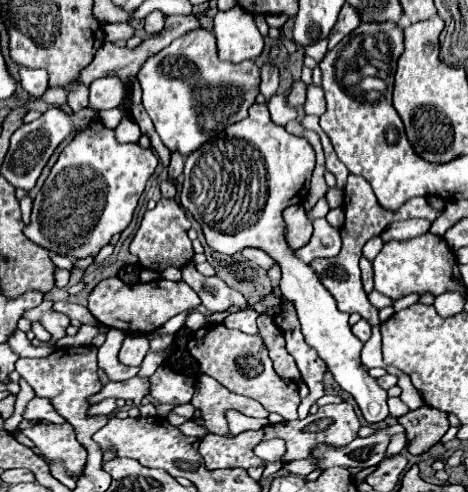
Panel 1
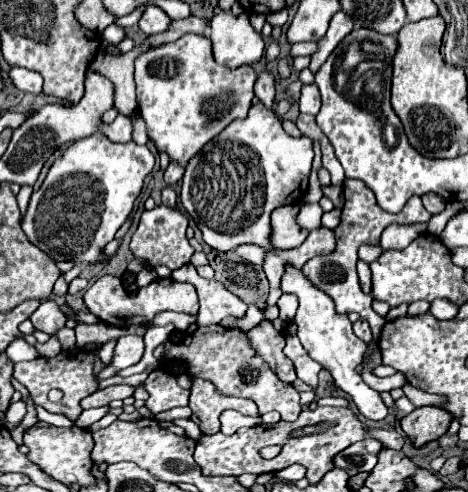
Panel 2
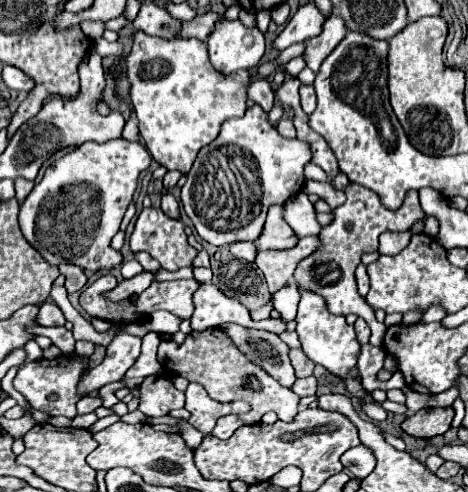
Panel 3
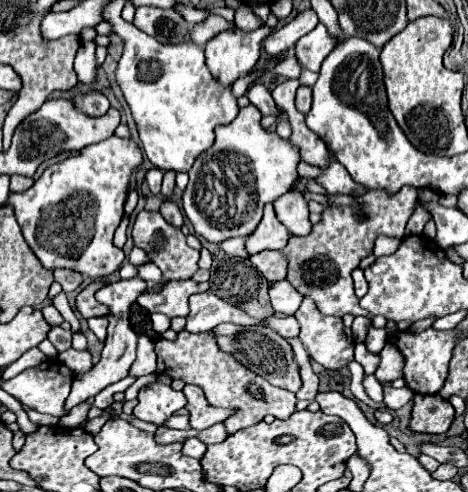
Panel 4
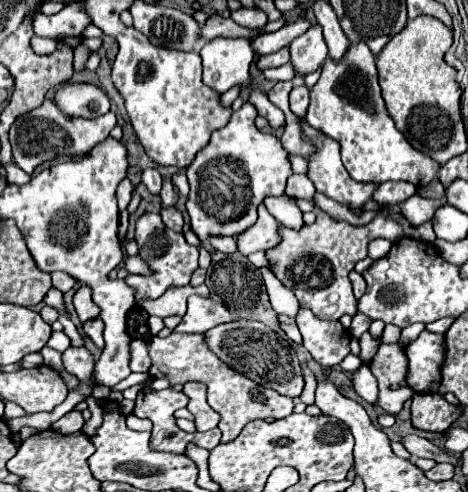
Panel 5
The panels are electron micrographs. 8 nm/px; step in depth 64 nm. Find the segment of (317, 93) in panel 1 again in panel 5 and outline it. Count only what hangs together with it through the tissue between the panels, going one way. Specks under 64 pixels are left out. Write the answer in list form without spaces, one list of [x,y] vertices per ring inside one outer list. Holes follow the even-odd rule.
[[[298,86],[290,92],[290,108],[294,114],[304,116],[304,112],[308,110],[308,100],[310,100],[308,94],[310,94],[310,90],[306,86]]]

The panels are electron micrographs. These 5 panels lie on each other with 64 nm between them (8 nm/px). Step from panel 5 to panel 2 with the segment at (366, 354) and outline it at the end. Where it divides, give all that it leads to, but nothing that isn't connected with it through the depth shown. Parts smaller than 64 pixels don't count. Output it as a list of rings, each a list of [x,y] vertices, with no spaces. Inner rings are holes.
[[[348,178],[344,182],[344,208],[342,208],[342,222],[340,226],[334,230],[336,234],[336,250],[332,254],[326,254],[326,256],[316,256],[312,260],[308,260],[302,270],[304,274],[320,288],[324,290],[336,304],[336,312],[338,314],[350,314],[350,312],[358,312],[362,318],[368,320],[373,338],[378,340],[380,336],[380,330],[384,326],[384,318],[378,316],[374,310],[372,310],[372,296],[366,296],[360,288],[360,282],[358,282],[358,272],[356,272],[356,262],[358,262],[358,248],[362,244],[378,244],[380,242],[380,234],[386,226],[390,224],[418,224],[418,222],[428,222],[432,218],[432,214],[422,206],[422,200],[420,196],[412,196],[408,200],[408,204],[398,212],[398,214],[390,214],[390,212],[384,212],[376,198],[374,198],[374,192],[362,182],[362,180],[352,180]]]

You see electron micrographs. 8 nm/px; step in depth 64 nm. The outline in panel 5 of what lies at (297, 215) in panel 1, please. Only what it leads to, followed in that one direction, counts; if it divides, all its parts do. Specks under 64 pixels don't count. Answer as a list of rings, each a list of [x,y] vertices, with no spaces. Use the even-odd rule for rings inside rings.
[[[260,204],[260,216],[258,222],[248,228],[248,232],[242,232],[238,236],[238,252],[248,256],[258,250],[270,250],[276,244],[280,244],[280,224],[276,218],[266,210],[264,204]]]

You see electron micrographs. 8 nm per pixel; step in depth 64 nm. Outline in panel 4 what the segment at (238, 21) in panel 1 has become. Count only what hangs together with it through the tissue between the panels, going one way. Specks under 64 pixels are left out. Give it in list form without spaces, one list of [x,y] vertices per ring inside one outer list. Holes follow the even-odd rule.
[[[238,26],[216,34],[206,44],[206,64],[222,84],[232,84],[254,68],[262,54],[262,40],[270,34],[268,26],[244,32]]]

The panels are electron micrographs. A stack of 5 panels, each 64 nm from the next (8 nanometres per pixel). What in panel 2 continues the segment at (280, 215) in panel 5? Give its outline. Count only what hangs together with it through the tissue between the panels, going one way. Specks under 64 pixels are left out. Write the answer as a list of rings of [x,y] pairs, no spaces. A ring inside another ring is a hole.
[[[300,202],[300,214],[298,214],[298,222],[308,228],[314,230],[320,226],[320,218],[322,218],[324,210],[320,208],[320,204],[304,204]]]

